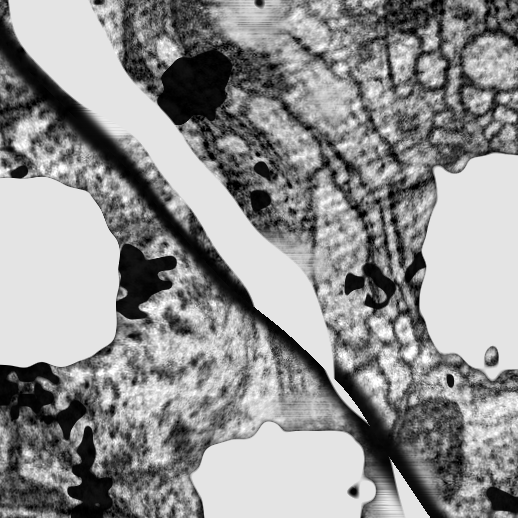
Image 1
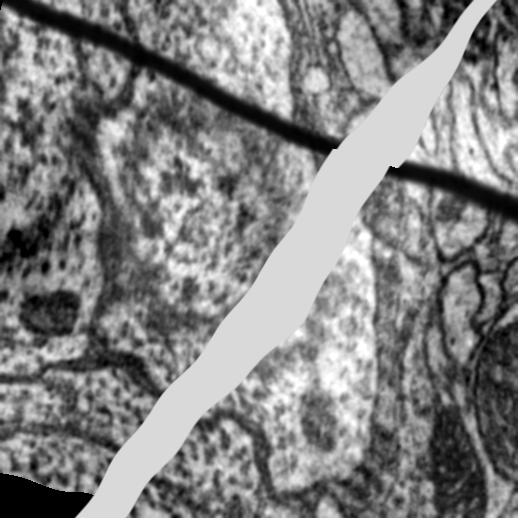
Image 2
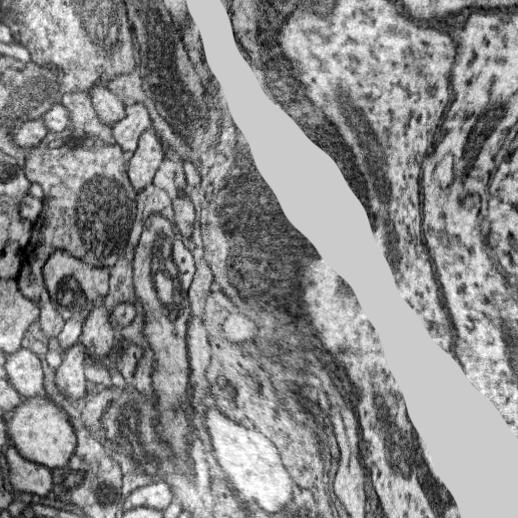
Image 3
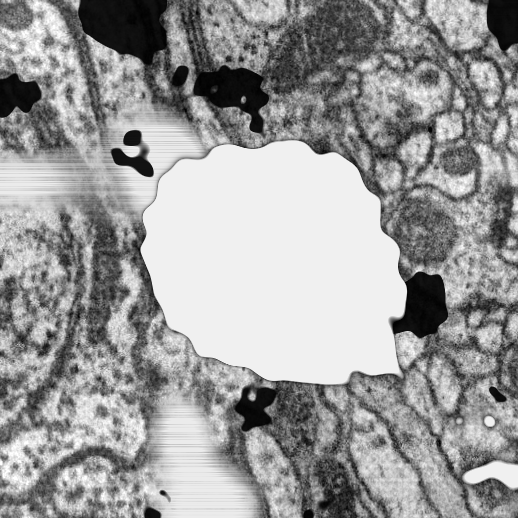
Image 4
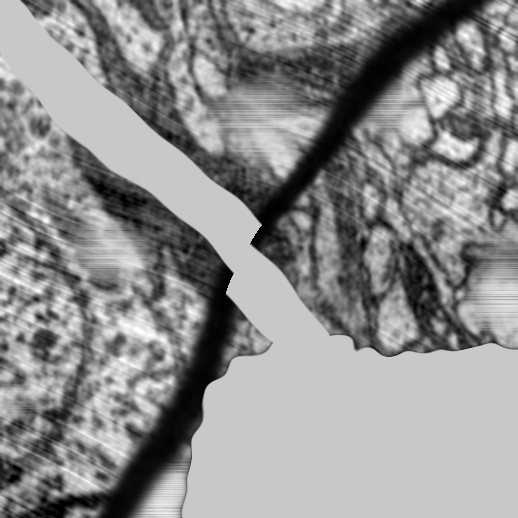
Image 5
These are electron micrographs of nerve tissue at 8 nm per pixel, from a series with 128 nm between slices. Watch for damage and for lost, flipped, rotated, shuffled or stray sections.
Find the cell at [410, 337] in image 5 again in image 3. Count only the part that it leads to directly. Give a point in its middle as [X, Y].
[125, 132]

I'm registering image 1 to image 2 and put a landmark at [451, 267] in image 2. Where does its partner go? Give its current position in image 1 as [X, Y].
[346, 337]

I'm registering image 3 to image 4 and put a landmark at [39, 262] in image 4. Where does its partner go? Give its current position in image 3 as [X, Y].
[517, 217]

